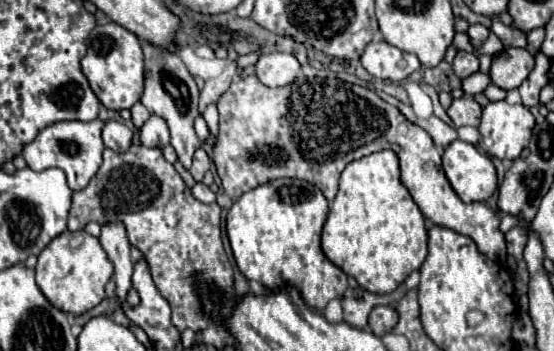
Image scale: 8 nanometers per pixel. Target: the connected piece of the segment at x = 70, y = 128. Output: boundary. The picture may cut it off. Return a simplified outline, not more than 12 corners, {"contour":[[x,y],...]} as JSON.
{"contour":[[61,121],[23,145],[33,171],[59,167],[73,191],[101,165],[103,121]]}

